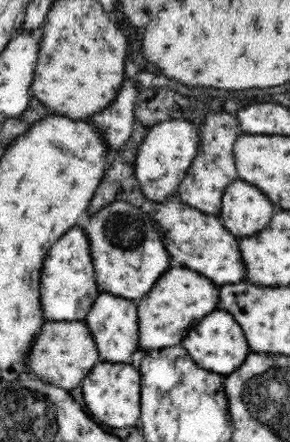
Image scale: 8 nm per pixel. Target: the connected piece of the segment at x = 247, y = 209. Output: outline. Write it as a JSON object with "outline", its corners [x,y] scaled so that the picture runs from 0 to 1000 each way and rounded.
{"outline":[[[807,410],[766,450],[759,500],[814,536],[855,536],[910,518],[945,486],[938,455],[876,419]]]}

